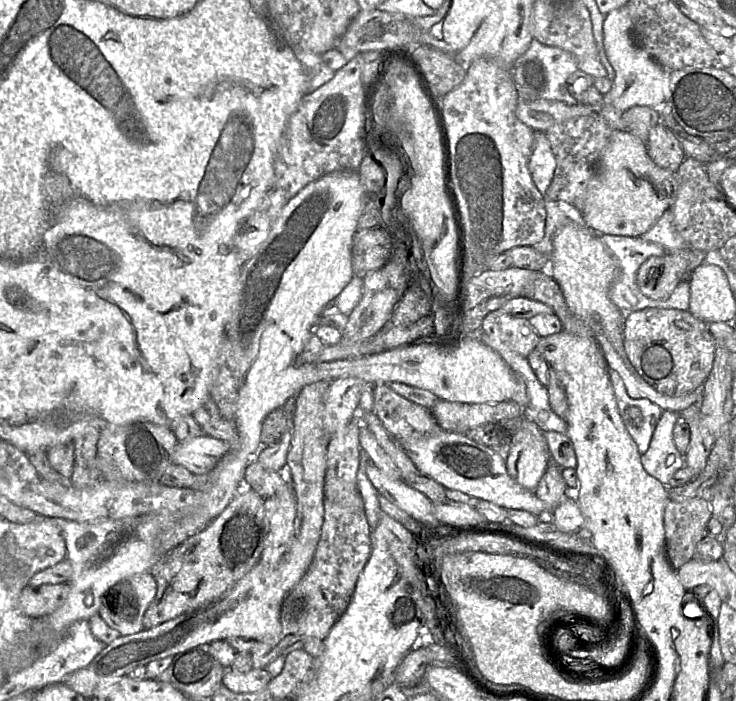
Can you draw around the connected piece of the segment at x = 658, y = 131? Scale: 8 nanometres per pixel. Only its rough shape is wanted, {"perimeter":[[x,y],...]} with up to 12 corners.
{"perimeter":[[662,122],[651,128],[646,145],[651,160],[678,171],[681,145]]}

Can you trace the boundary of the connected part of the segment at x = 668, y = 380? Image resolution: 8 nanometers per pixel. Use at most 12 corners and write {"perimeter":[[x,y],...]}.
{"perimeter":[[689,311],[624,322],[637,374],[672,397],[703,385],[717,341]]}

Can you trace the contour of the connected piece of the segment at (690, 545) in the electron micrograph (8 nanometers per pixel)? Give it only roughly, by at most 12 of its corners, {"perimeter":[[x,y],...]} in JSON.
{"perimeter":[[668,498],[665,548],[673,569],[694,558],[711,517],[708,498]]}

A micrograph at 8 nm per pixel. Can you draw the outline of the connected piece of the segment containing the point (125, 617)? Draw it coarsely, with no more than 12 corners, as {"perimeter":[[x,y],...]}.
{"perimeter":[[151,573],[103,595],[97,615],[121,636],[144,630]]}

